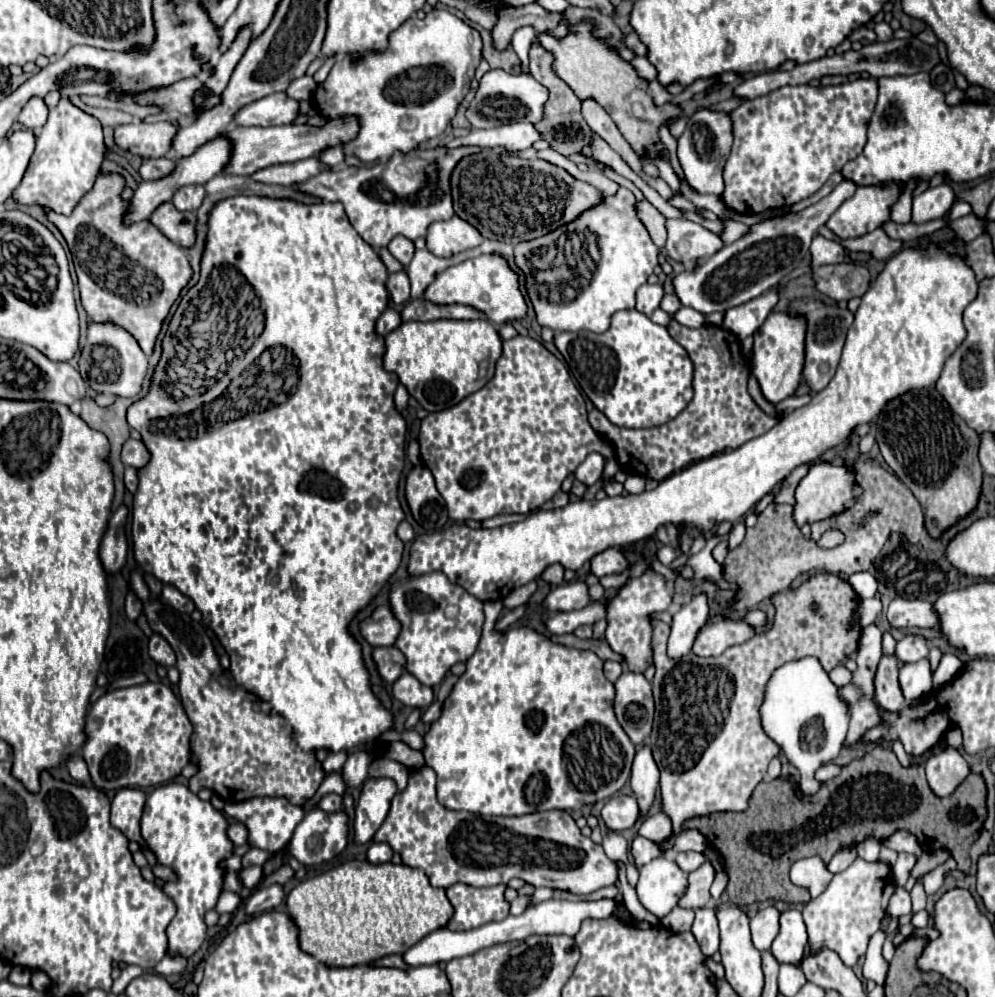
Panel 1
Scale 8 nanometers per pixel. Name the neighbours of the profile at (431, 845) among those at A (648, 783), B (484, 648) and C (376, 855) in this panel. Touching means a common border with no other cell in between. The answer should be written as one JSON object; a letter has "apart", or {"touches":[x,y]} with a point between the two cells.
{"A":"apart","B":{"touches":[484,814]},"C":{"touches":[385,842]}}

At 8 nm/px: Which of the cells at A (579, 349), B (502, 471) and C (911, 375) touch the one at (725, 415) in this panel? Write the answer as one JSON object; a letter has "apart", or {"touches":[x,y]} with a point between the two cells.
{"A":{"touches":[680,412]},"B":{"touches":[600,435]},"C":{"touches":[722,452]}}

